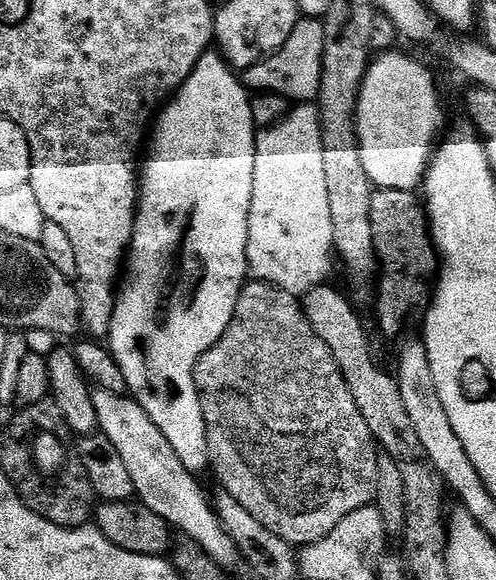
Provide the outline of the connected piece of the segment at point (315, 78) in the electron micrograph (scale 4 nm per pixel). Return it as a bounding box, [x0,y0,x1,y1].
[241,17,325,103]

